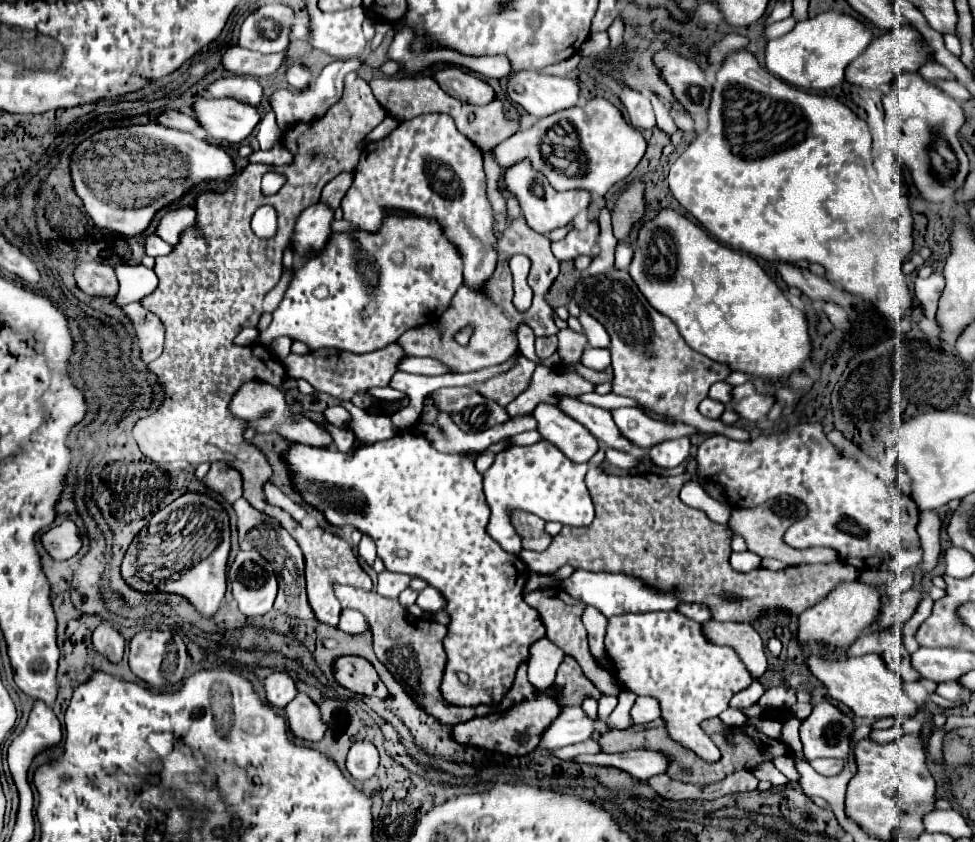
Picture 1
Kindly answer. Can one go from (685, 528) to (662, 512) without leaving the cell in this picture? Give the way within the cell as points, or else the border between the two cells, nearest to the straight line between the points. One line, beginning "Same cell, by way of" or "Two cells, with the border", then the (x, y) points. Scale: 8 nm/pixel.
Same cell, by way of (682, 517)

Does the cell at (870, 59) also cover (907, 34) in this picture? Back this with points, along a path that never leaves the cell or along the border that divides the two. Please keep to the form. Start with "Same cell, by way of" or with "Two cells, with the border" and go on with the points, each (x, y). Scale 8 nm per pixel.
Same cell, by way of (887, 47)

